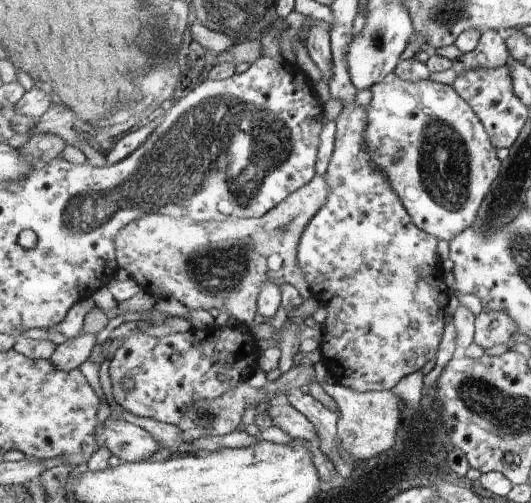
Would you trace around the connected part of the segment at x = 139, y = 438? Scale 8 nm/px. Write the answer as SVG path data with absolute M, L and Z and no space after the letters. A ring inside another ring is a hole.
M109 416L103 423L99 422L96 427L96 438L101 448L105 446L112 455L117 456L123 462L141 462L155 455L161 448L154 435L123 418L113 419Z

